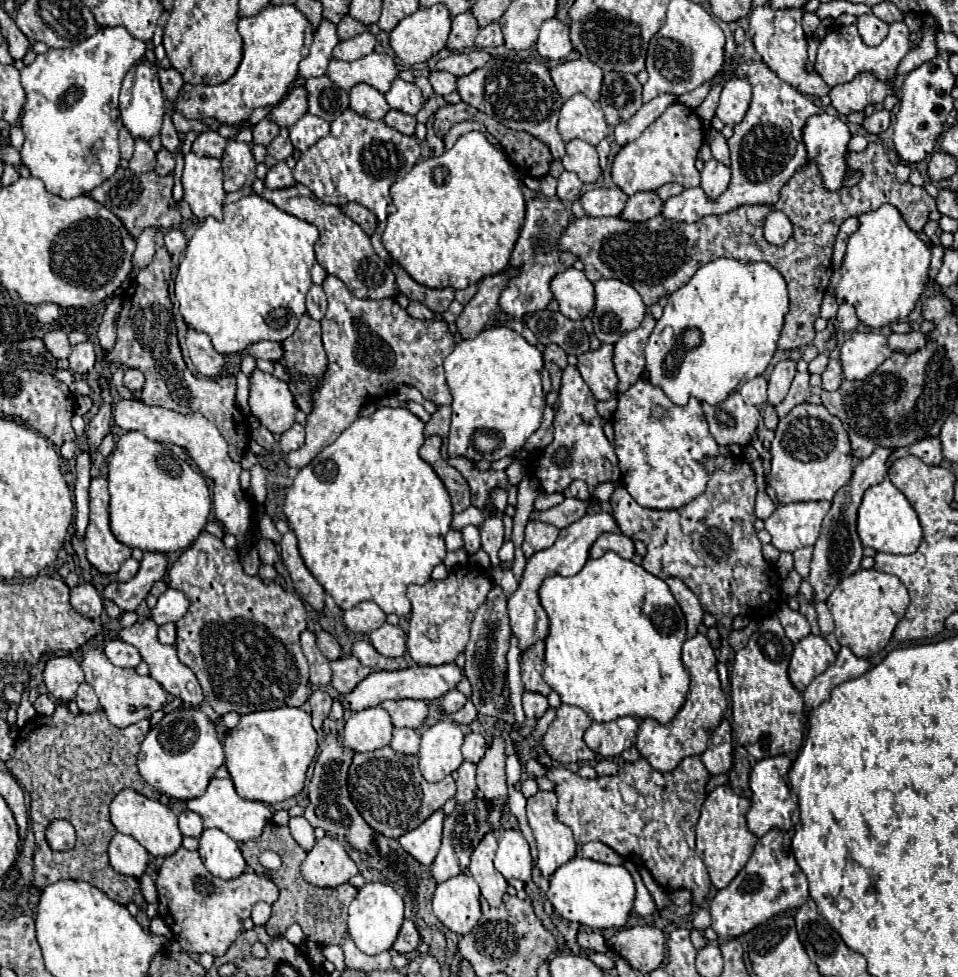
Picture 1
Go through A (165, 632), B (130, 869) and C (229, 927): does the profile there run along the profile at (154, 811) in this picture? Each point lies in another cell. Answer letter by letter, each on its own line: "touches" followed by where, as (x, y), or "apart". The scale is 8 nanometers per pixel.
A: apart
B: touches (136, 840)
C: touches (173, 852)

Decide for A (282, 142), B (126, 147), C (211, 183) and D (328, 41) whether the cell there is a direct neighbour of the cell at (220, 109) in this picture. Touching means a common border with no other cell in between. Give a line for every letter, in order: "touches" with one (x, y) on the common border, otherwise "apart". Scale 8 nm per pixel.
A: apart
B: apart
C: apart
D: touches (308, 52)

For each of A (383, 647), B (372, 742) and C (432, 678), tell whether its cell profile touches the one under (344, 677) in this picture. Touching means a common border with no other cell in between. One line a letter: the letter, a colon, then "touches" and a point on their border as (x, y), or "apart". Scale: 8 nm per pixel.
A: apart
B: apart
C: touches (356, 685)

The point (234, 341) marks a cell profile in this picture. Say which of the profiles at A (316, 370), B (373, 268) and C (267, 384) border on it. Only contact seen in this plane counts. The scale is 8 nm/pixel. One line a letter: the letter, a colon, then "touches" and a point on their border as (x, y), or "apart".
A: touches (295, 328)
B: touches (299, 219)
C: apart

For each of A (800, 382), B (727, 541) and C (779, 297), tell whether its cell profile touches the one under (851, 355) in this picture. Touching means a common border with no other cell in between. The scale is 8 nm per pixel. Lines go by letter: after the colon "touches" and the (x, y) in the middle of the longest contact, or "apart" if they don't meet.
A: apart
B: apart
C: apart

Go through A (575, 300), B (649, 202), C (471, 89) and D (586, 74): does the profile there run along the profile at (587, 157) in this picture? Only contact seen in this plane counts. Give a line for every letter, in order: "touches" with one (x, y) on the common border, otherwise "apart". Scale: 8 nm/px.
A: apart
B: apart
C: touches (564, 151)
D: apart

